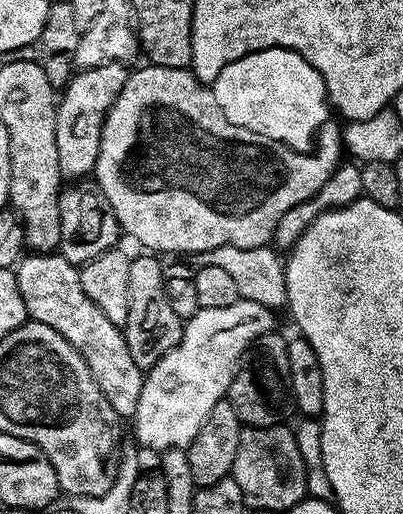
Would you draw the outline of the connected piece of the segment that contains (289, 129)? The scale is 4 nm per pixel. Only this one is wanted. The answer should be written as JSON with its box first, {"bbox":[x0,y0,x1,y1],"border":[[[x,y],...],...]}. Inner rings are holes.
{"bbox":[213,48,330,152],"border":[[[288,48],[247,53],[227,64],[219,72],[213,92],[226,115],[238,115],[238,123],[250,125],[266,138],[300,152],[311,150],[317,131],[330,117],[327,85],[321,73],[306,63],[304,56]]]}

